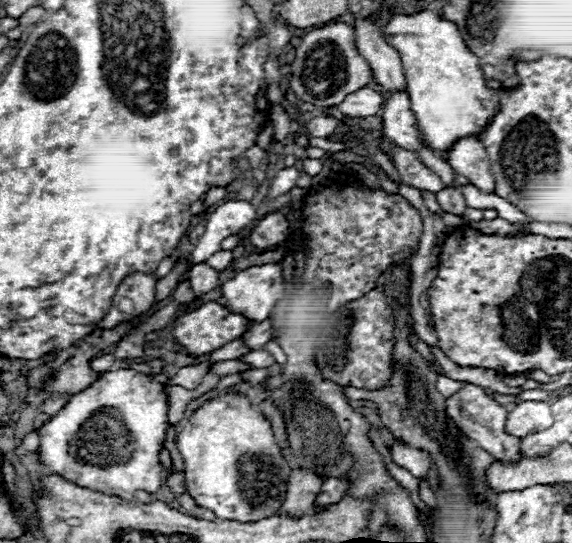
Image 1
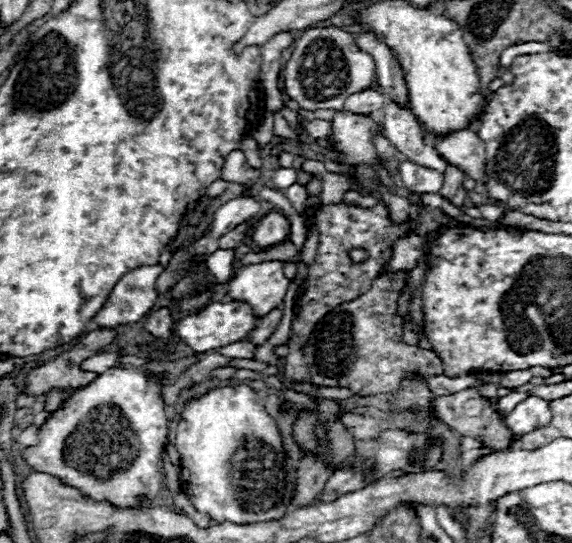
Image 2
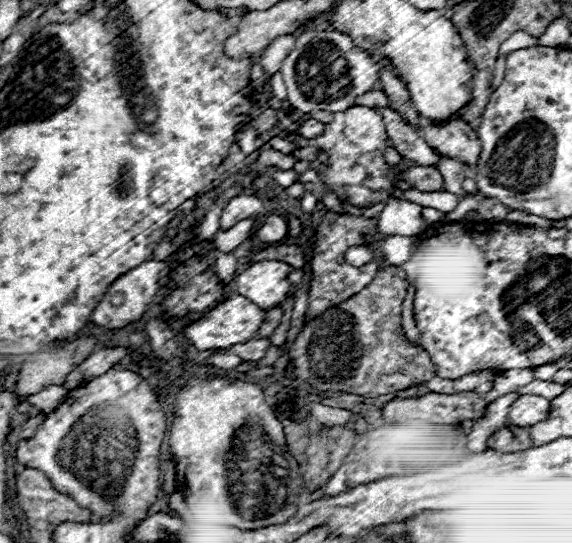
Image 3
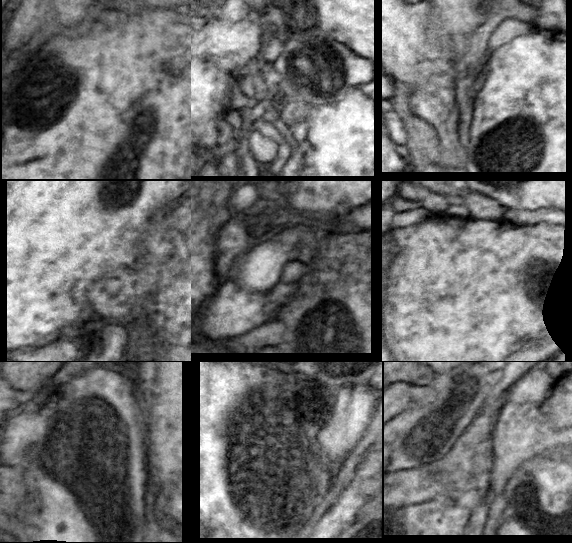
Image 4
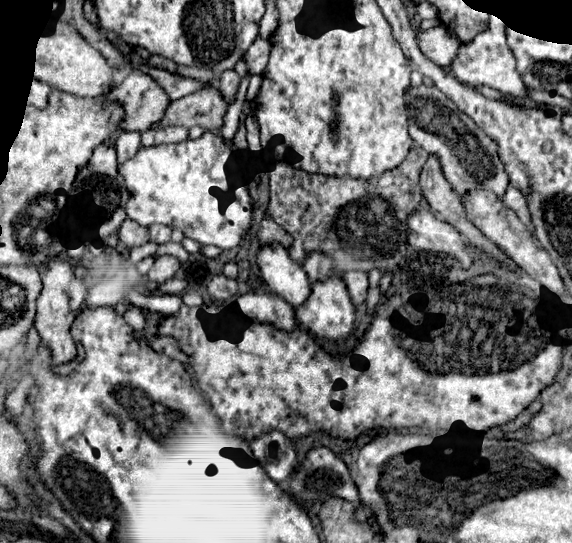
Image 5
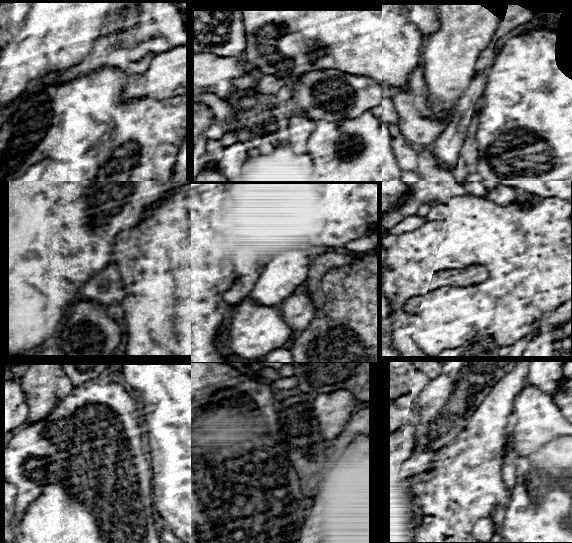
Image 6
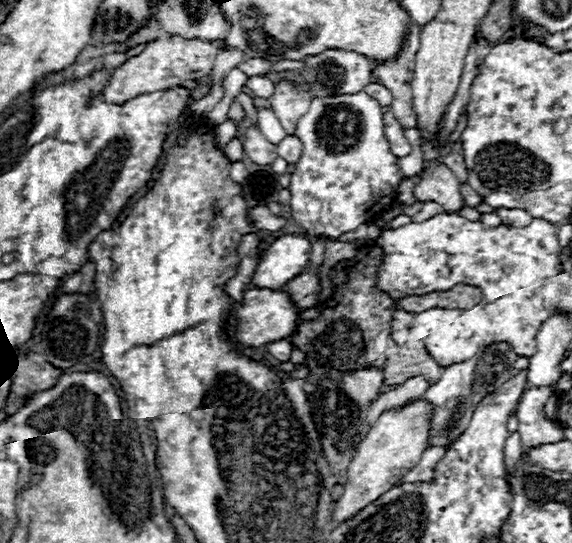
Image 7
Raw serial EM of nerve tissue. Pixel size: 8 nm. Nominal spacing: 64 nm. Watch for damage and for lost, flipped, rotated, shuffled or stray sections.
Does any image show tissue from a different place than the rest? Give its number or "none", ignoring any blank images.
none

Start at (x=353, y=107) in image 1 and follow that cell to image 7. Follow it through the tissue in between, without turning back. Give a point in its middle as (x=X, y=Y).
(x=381, y=92)

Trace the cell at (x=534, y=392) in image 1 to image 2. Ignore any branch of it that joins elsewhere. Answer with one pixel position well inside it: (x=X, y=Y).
(x=506, y=404)

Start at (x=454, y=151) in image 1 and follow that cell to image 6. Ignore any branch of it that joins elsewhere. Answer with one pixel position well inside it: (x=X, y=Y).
(x=416, y=124)

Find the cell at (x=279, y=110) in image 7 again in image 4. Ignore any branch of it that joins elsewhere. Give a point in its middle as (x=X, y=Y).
(x=294, y=111)

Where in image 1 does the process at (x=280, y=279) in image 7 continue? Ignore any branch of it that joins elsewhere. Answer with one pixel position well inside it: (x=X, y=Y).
(x=255, y=293)

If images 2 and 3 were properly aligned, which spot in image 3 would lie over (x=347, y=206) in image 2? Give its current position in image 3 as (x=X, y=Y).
(x=347, y=206)

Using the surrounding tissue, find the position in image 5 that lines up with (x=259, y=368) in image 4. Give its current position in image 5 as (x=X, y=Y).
(x=381, y=321)

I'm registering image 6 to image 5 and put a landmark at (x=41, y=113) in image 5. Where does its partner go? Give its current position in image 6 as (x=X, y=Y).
(x=402, y=21)

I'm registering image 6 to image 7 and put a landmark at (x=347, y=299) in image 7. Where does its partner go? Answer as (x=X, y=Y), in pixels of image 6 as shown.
(x=350, y=310)

